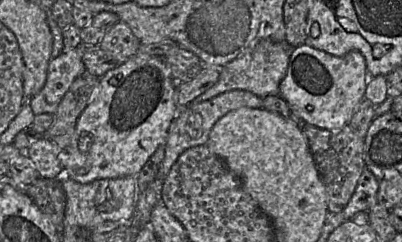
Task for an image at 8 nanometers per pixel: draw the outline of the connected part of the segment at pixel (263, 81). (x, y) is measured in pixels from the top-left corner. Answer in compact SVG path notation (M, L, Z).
M284 35L283 41L270 37L257 41L254 46L250 46L244 53L220 68L218 81L198 96L193 103L200 103L231 90L245 90L260 98L278 96L280 83L287 72L293 50L294 47L286 41L286 35Z

